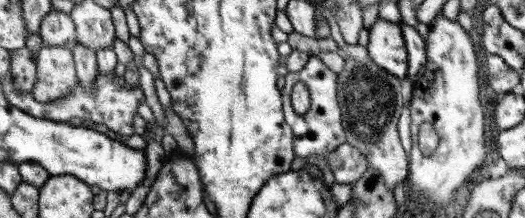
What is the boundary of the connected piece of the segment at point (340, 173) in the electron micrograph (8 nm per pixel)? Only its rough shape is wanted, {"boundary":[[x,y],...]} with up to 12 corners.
{"boundary":[[344,141],[325,156],[334,183],[352,183],[366,157]]}

